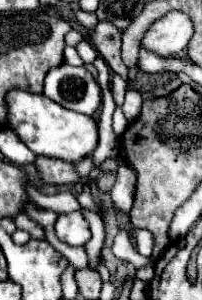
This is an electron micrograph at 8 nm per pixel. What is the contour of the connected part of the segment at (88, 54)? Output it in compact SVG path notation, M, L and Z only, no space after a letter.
M85 39L77 45L77 53L83 59L83 63L93 63L97 59L97 49L89 41L85 41Z

